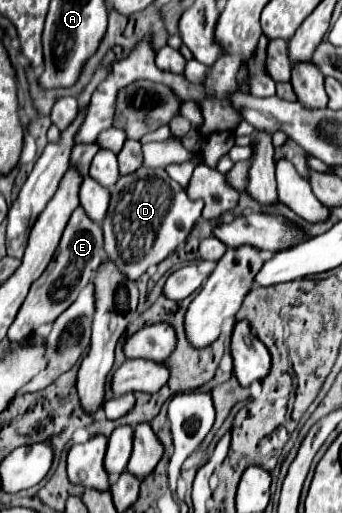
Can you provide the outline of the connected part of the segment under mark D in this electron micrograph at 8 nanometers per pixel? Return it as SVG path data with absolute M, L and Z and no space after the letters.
M141 167L133 175L119 177L111 189L111 205L103 223L107 261L115 263L129 281L137 281L151 265L167 259L187 241L201 209L203 203L191 201L163 169Z

